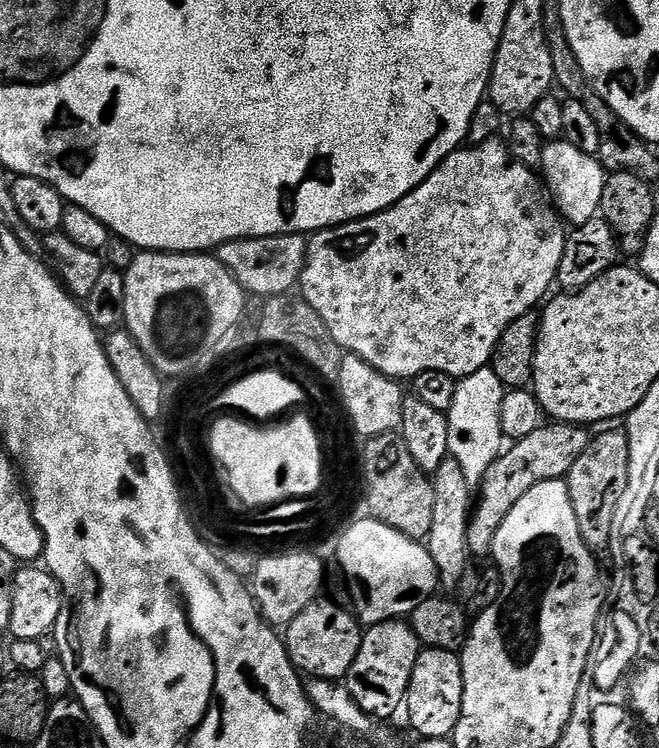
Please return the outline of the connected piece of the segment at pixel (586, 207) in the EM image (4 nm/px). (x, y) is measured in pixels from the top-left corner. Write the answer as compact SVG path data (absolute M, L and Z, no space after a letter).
M561 138L545 143L540 165L549 199L557 215L565 223L576 227L597 217L608 174L596 156L578 150L576 146L571 146L568 140Z

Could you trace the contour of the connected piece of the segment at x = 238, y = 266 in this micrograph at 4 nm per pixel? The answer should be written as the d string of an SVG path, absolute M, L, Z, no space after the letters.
M286 234L231 240L215 249L214 255L245 293L252 295L253 292L259 298L271 298L291 293L299 285L307 253L308 240L303 235Z

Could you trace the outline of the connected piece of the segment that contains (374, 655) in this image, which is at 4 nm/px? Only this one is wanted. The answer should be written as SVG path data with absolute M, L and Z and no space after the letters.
M403 619L371 625L363 633L358 658L354 658L354 666L350 666L346 683L354 702L358 702L366 715L380 722L388 722L399 708L401 711L405 707L410 674L414 674L414 662L421 651L420 639Z

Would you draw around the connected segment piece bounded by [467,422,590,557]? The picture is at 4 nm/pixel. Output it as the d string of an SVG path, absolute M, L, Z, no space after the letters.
M545 422L538 430L534 430L534 434L526 434L526 438L509 443L479 482L478 499L468 518L469 553L473 557L487 557L492 551L498 526L502 526L506 514L514 510L518 498L522 498L526 490L538 486L538 482L543 480L564 480L570 466L574 466L574 462L578 462L578 457L582 455L582 450L586 450L589 439L590 432L587 427Z

